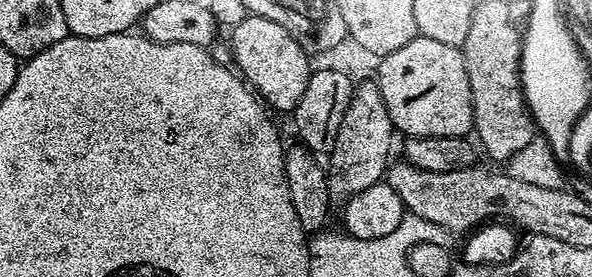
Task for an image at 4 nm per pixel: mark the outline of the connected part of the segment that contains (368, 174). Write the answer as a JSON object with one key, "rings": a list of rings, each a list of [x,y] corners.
{"rings":[[[359,82],[352,93],[352,101],[348,101],[348,113],[344,113],[344,121],[340,121],[336,145],[332,145],[328,156],[326,180],[331,200],[335,204],[345,204],[356,193],[364,193],[368,185],[383,182],[391,162],[390,146],[393,145],[394,138],[396,132],[392,117],[388,117],[388,105],[384,105],[384,97],[377,82]]]}

